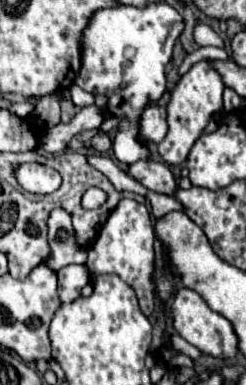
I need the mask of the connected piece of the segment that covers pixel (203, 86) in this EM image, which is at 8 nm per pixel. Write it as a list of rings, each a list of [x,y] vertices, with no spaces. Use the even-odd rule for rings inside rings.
[[[212,60],[196,62],[176,84],[170,102],[168,102],[168,134],[158,146],[160,156],[168,164],[182,164],[192,148],[192,144],[200,138],[204,126],[208,124],[210,116],[222,108],[222,90],[224,82],[218,70],[214,68]]]

